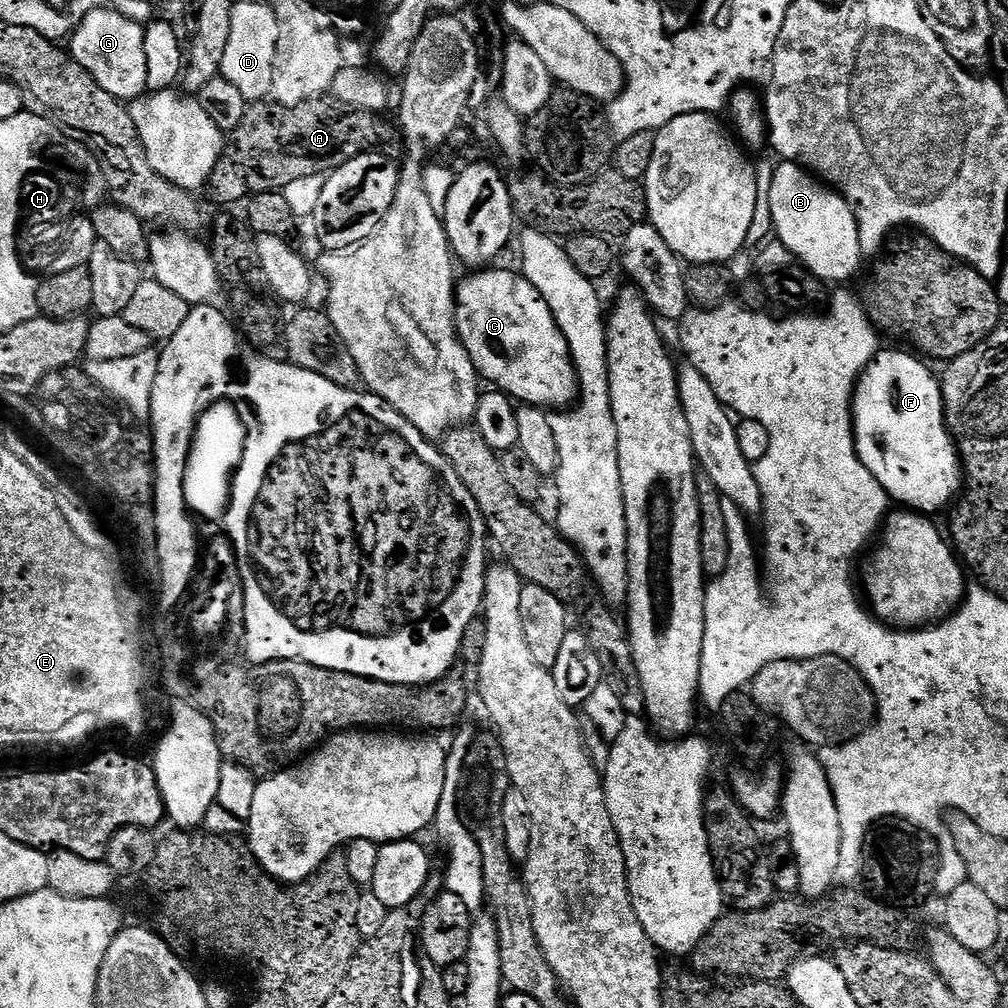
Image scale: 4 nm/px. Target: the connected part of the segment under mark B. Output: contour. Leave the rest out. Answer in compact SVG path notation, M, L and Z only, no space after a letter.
M776 164L766 212L772 218L775 239L784 243L795 259L820 280L848 282L844 280L850 279L859 270L862 253L856 215L839 192L825 186L800 165Z

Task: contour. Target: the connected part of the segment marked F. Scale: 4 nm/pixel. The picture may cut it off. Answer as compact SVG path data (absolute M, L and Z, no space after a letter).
M877 351L875 360L860 375L856 391L852 393L852 432L856 436L856 453L862 466L878 478L889 497L905 509L933 514L944 507L947 509L957 499L962 488L962 465L944 420L940 380L932 377L931 370L919 355L908 352Z

